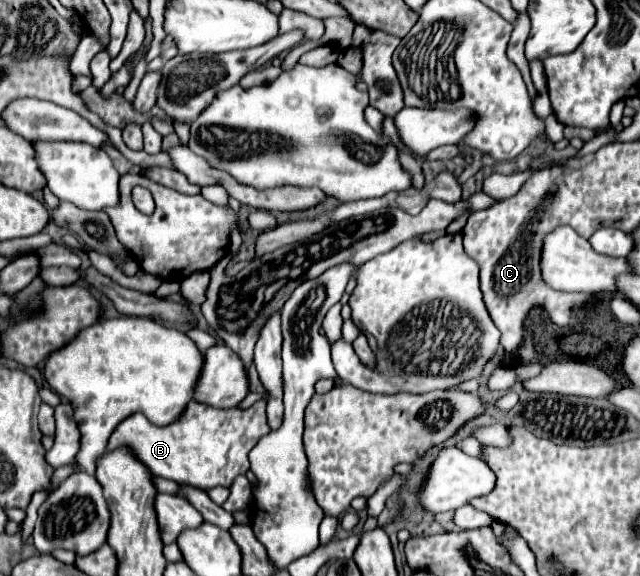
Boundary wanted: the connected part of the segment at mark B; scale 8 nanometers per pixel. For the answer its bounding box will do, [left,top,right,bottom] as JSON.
[106,400,268,490]

